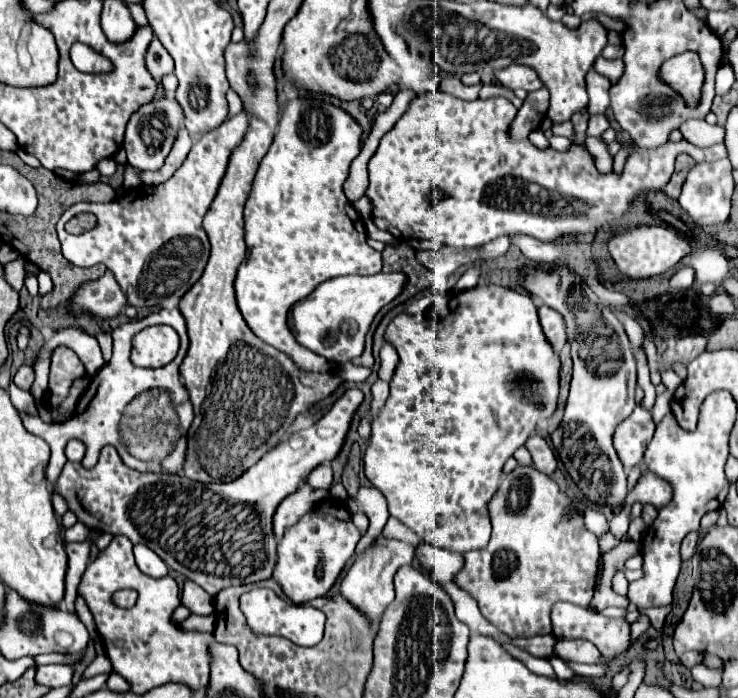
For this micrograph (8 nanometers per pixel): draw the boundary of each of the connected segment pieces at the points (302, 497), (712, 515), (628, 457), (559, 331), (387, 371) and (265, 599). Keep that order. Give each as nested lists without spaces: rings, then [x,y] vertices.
[[[305,484],[299,486],[299,490],[291,496],[287,496],[273,518],[273,526],[275,526],[275,536],[283,536],[283,528],[287,528],[287,524],[295,524],[295,520],[299,520],[299,516],[303,512],[309,512],[315,504],[319,504],[319,500],[325,500],[327,492],[325,490],[311,490]]]
[[[710,511],[706,513],[700,521],[700,538],[706,535],[706,533],[709,531],[709,529],[716,524],[718,520],[718,511]]]
[[[637,406],[633,414],[615,428],[613,446],[625,470],[631,470],[633,466],[643,462],[643,454],[653,438],[653,432],[655,432],[655,422],[651,418],[651,412],[641,406]]]
[[[541,304],[539,306],[539,322],[541,322],[541,328],[545,332],[547,342],[551,342],[555,352],[561,352],[563,344],[567,342],[563,318],[559,318],[559,314],[555,310],[549,310],[545,304]]]
[[[385,342],[383,344],[383,348],[381,348],[381,370],[379,370],[379,378],[381,380],[391,380],[391,376],[393,376],[393,372],[395,372],[395,368],[397,368],[397,352],[395,352],[395,348],[393,348],[393,344],[391,342]]]
[[[253,588],[245,592],[241,596],[241,610],[247,616],[247,624],[251,626],[251,630],[259,634],[277,634],[295,642],[297,646],[315,646],[323,636],[325,614],[321,610],[307,604],[289,604],[269,588]]]

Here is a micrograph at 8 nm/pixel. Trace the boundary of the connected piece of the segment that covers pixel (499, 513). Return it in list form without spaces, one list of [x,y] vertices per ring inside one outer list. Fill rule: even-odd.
[[[517,466],[511,470],[491,500],[491,524],[493,534],[487,548],[463,554],[463,568],[455,574],[455,584],[477,600],[481,614],[491,624],[511,638],[531,638],[551,634],[549,614],[557,600],[589,606],[595,592],[601,558],[597,536],[585,528],[583,512],[575,508],[571,498],[561,494],[553,478],[541,474],[535,466]],[[567,512],[573,512],[573,516],[563,520]]]

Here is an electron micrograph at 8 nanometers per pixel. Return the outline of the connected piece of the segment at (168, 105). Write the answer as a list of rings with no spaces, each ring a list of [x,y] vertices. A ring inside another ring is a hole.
[[[165,96],[163,100],[153,100],[145,104],[135,116],[131,116],[125,132],[123,148],[127,152],[127,162],[139,170],[159,170],[175,142],[175,132],[183,126],[183,110],[175,98]]]

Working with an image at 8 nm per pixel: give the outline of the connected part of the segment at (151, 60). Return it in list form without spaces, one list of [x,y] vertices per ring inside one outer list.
[[[153,36],[147,52],[145,52],[145,66],[151,72],[151,76],[155,78],[155,82],[159,84],[159,94],[155,98],[163,98],[163,84],[161,78],[173,72],[173,64],[171,64],[171,56],[167,54],[167,50],[161,46],[161,42],[157,40],[157,36]]]

